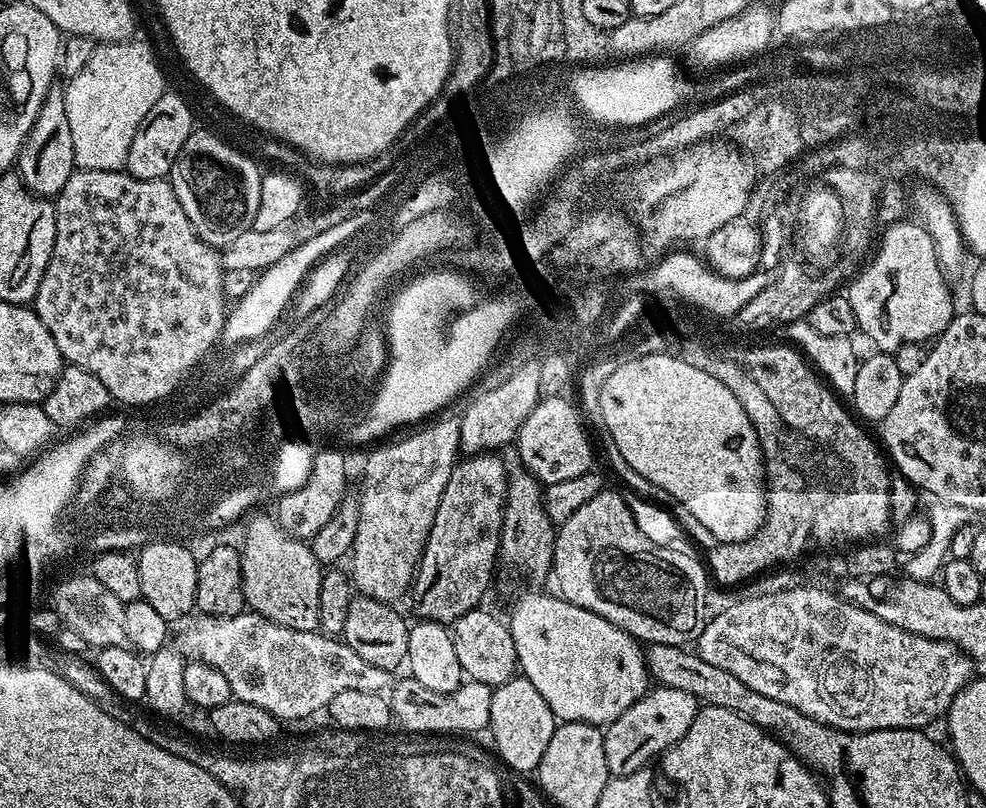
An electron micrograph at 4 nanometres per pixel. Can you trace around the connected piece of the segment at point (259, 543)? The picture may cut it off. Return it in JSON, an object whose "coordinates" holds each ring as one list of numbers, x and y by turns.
{"coordinates":[[256,516,249,522,248,529,244,532,244,545,239,545,238,551,242,566,244,603,251,611,278,626,286,626,290,630,314,632,319,629,318,590,320,589,322,565,314,558,311,547,305,541,287,536,275,519,268,517,267,520,264,516]]}

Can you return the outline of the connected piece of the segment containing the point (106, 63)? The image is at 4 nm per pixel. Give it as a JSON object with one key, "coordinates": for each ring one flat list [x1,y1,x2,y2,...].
{"coordinates":[[101,43,94,50,90,62,86,62,84,69,67,81,64,101,66,118,70,118,70,135,74,138,74,162,77,169,121,171,127,165,134,134,138,134,146,114,150,114,154,102,158,102,158,98,162,98,162,94,166,91,164,72,160,69,155,54,146,45,136,43]]}

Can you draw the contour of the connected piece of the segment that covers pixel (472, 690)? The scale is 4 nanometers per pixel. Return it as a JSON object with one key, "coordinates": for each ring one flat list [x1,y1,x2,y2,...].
{"coordinates":[[411,676,398,679,391,685,388,701,393,717,406,732,416,734,432,732,482,732,489,729,490,702,493,689,486,683,465,681,458,690,442,693,426,689]]}

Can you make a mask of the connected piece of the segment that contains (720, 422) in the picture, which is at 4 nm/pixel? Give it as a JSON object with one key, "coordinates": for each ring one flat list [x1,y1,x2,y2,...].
{"coordinates":[[659,352,649,356,632,356,628,360,625,359,609,376,603,377,599,382,601,383,600,420,604,423,609,438,612,439,611,447,618,454,622,454,622,458,626,458,626,462,631,468,638,470,638,474,642,474,642,478,646,478,651,484,658,486,661,493,672,496,682,506,686,506,686,510,690,510,690,514,694,514,694,518,698,518,698,522,702,522,702,526,706,526,706,530,710,530,710,534,714,534,717,542,721,544,742,542,754,535,762,526,764,515,768,509,764,455,760,449,754,426,750,422,750,418,746,418,746,412,742,410,742,404,738,402,738,398,734,398,734,394,730,394,730,390,726,390,726,386,722,386,722,382,718,382,718,378,710,378,710,374,706,374,706,370,698,370,698,366,690,366,687,362,682,362,670,354]]}

